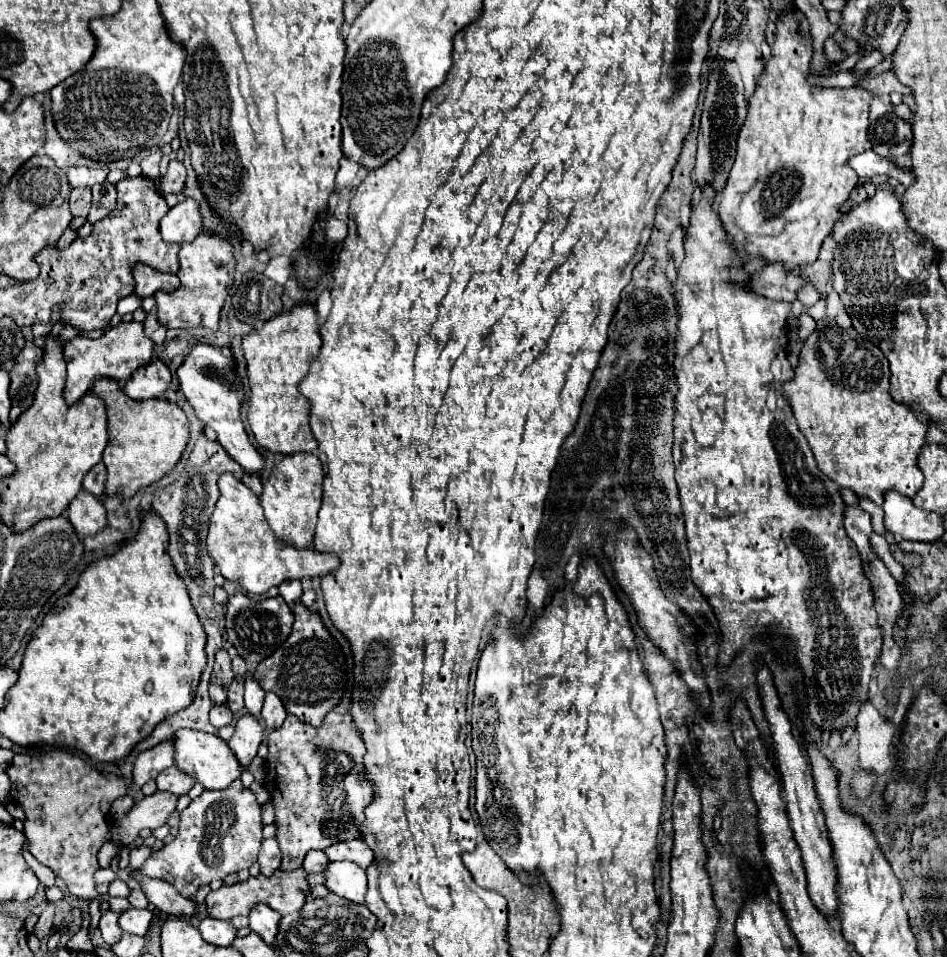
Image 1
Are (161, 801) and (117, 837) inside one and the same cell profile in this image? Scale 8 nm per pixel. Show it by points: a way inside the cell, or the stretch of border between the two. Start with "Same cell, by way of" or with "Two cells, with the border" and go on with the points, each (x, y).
Same cell, by way of (140, 816)

